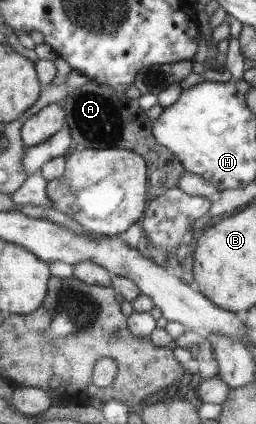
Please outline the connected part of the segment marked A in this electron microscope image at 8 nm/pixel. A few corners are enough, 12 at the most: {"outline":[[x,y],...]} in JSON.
{"outline":[[91,81],[69,90],[74,151],[131,150],[160,197],[184,171],[131,100]]}

